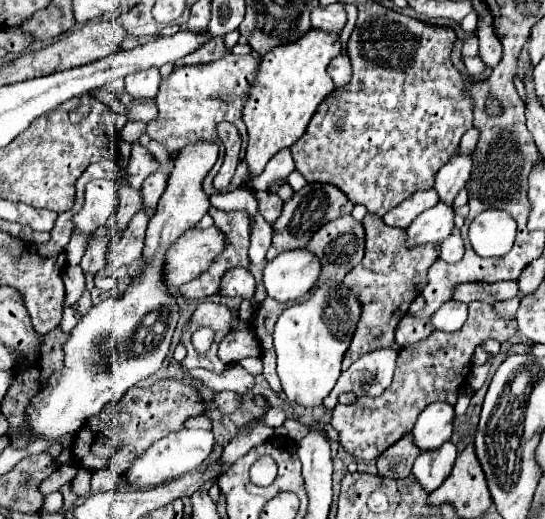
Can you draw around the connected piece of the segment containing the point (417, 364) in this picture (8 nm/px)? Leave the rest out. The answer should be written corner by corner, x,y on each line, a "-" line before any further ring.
485,302
469,304
469,318
457,332
439,332
435,330
431,338
403,346
397,358
397,368
391,386
379,398
357,398
353,404
337,404
331,416
331,426
339,432
339,444
359,460
373,460
381,456
389,446
399,438
411,432
415,418
431,402
455,404
461,388
467,382
471,370
471,356
479,344
493,338
499,342
509,342
517,332
515,318
507,320
499,316

